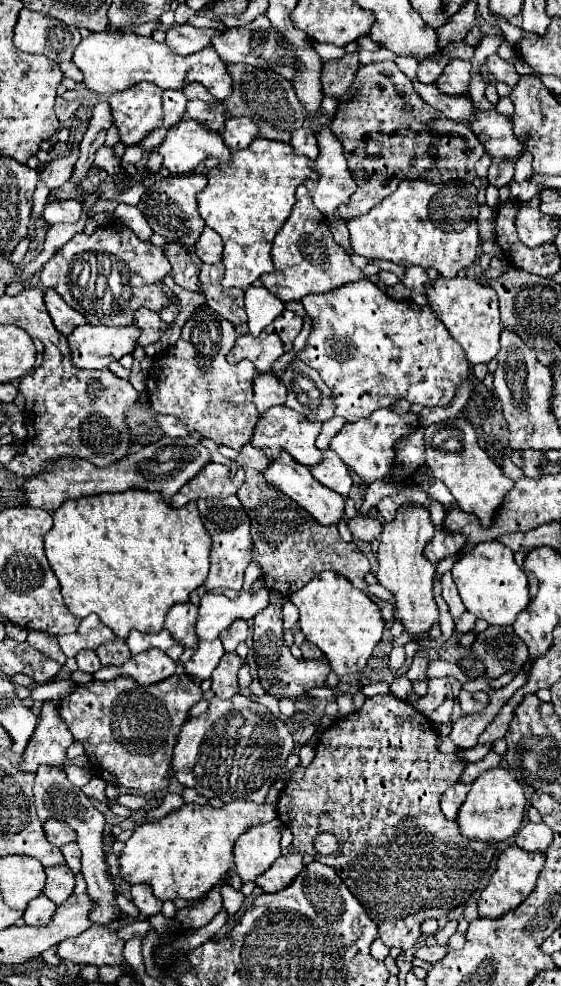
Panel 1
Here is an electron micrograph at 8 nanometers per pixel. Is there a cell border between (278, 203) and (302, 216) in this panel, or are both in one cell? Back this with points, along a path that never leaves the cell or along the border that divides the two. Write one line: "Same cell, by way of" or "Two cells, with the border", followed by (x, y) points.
Two cells, with the border (260, 279), (264, 274), (274, 271), (272, 258), (274, 238), (292, 213), (296, 203), (296, 190), (299, 188), (299, 185), (305, 184)

